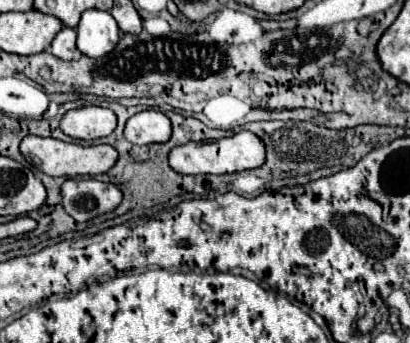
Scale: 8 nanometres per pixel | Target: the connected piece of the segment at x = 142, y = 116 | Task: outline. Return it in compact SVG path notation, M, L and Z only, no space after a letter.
M147 109L127 119L123 135L135 145L165 143L171 137L171 121L165 117L165 113L157 109Z

